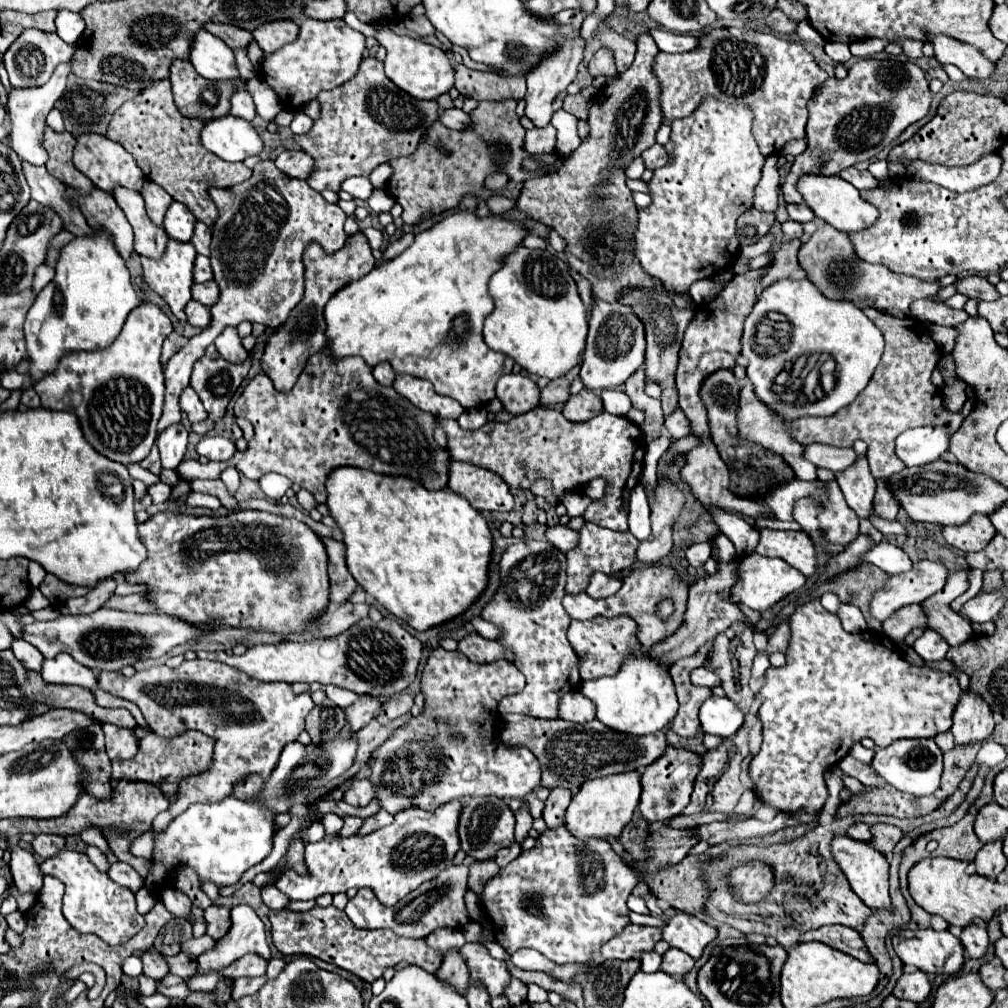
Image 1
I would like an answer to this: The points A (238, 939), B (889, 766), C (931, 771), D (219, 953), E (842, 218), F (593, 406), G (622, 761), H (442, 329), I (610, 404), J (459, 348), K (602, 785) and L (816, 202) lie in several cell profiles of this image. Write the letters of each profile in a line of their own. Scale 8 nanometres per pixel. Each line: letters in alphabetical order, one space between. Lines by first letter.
A D
B C
E L
F
G
H J
I
K

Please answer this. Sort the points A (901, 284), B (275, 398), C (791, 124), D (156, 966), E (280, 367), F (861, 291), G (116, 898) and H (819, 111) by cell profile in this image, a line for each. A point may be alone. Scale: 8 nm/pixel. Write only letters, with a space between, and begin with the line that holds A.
A F
B
C
D
E
G
H

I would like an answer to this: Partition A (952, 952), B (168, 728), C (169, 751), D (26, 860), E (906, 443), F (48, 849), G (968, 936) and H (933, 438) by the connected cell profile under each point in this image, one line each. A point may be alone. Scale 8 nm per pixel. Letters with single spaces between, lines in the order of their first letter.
A
B
C
D
E H
F
G

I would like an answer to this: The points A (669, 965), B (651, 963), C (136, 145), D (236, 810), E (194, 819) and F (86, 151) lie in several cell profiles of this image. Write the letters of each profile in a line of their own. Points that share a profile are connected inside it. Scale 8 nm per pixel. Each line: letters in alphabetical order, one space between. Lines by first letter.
A
B
C
D E
F

